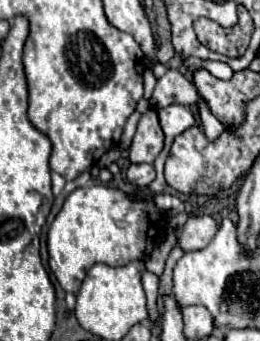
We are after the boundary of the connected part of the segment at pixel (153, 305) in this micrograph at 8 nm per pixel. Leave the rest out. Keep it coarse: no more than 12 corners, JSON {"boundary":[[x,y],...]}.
{"boundary":[[142,273],[150,319],[158,317],[158,277]]}

